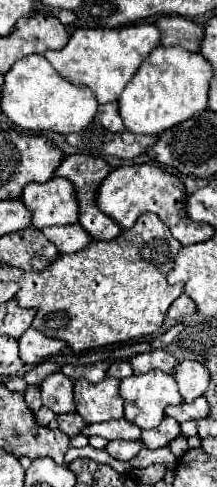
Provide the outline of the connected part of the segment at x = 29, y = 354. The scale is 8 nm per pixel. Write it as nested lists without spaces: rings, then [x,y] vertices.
[[[30,327],[20,337],[18,343],[20,343],[20,359],[28,365],[40,365],[66,347],[66,343],[62,343],[60,339],[50,339],[34,327]]]

